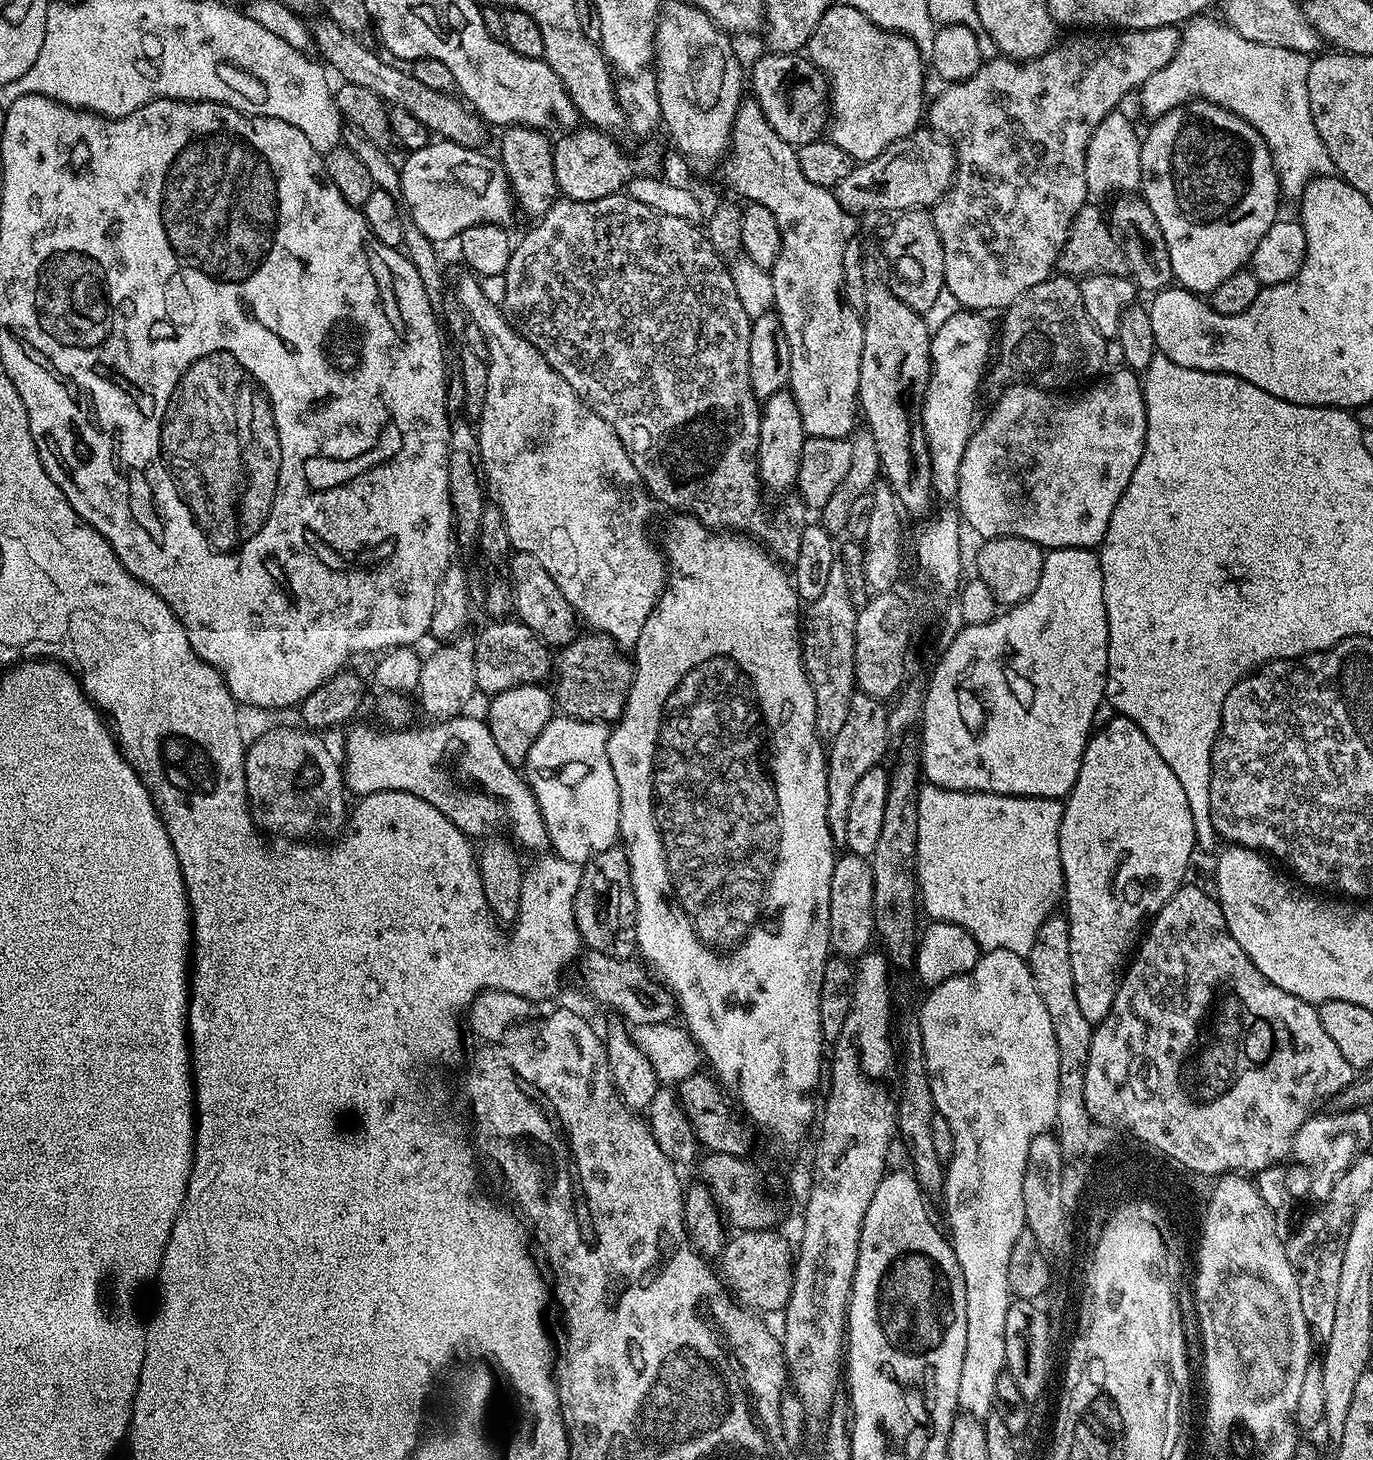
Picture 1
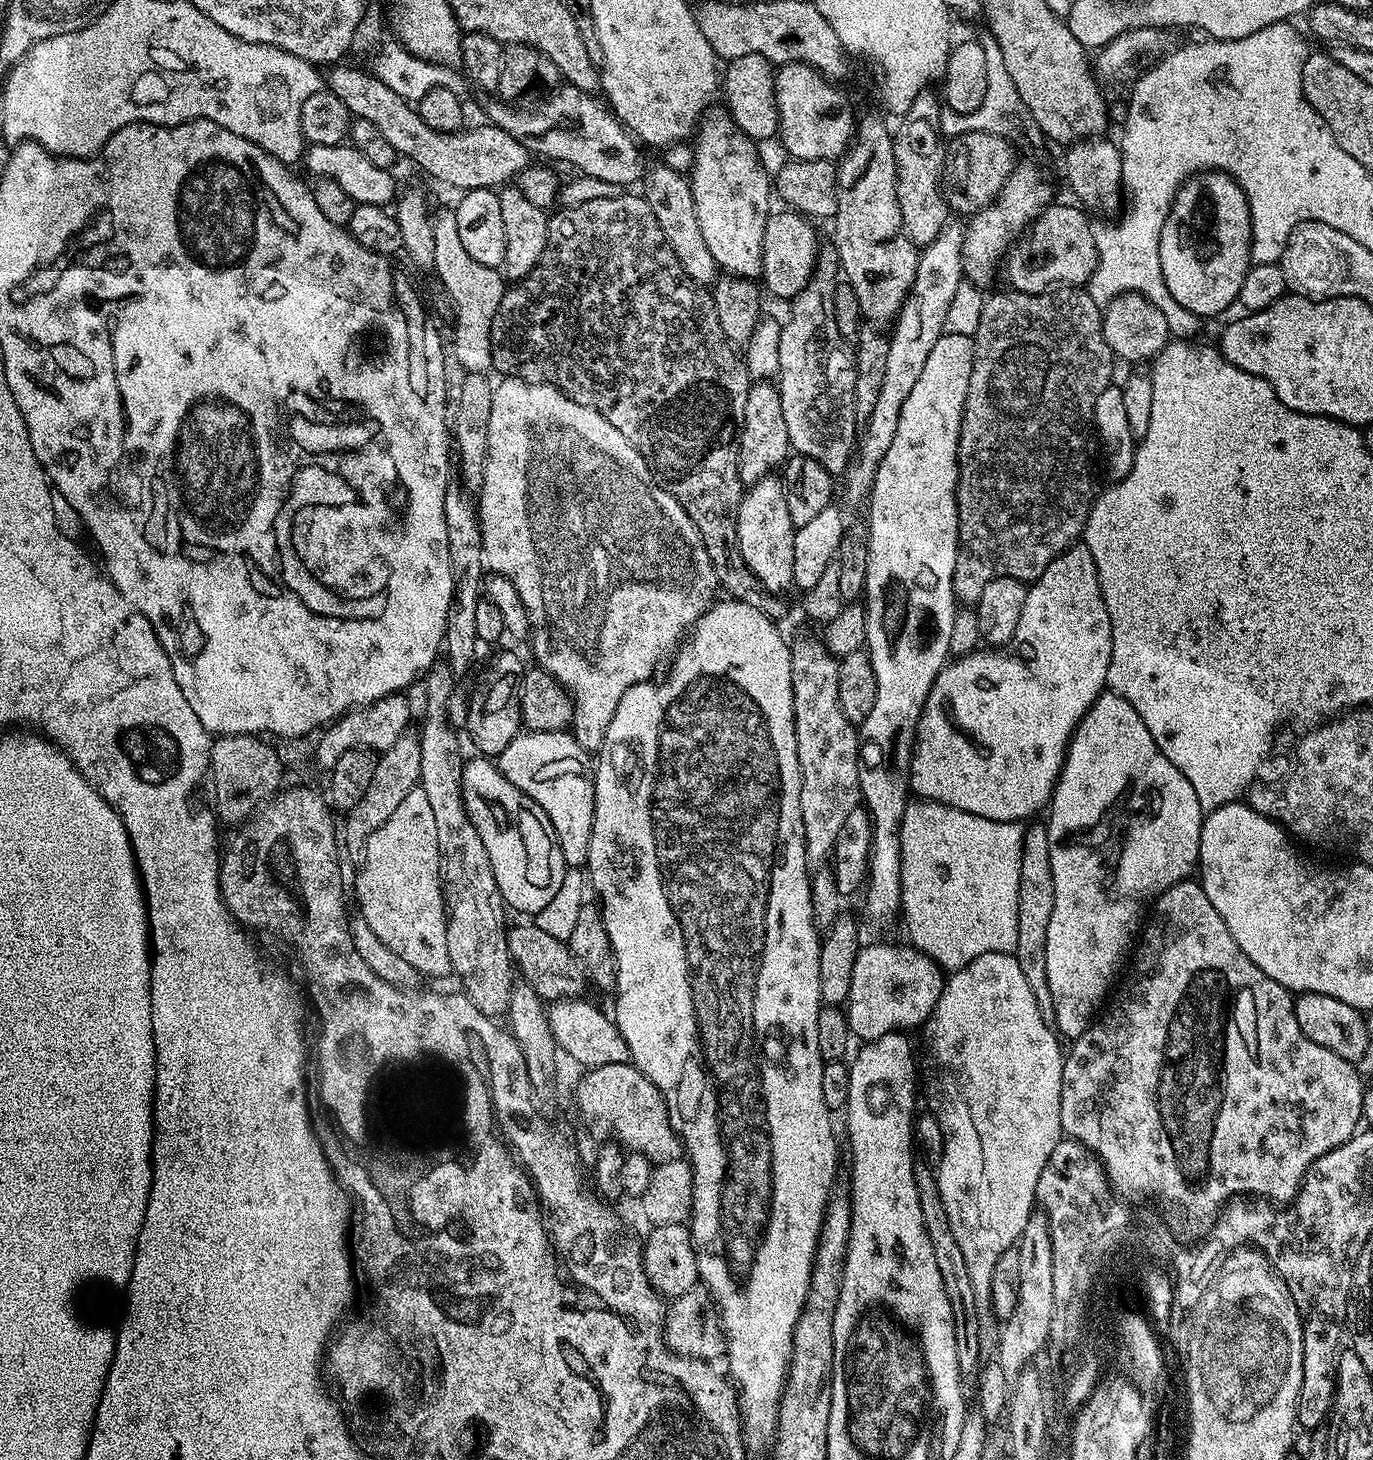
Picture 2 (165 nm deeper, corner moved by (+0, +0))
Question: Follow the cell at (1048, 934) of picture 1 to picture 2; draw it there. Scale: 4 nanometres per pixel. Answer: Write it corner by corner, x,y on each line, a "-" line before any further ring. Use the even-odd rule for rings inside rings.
1029,823
1024,828
1022,846
1022,878
1018,886
1018,946
1014,953
1022,974
1034,990
1038,1010
1050,1026
1055,1025
1054,1002
1050,1002
1050,986
1046,982
1046,929
1050,926
1050,914
1054,911
1054,874
1050,870
1050,842
1047,823

